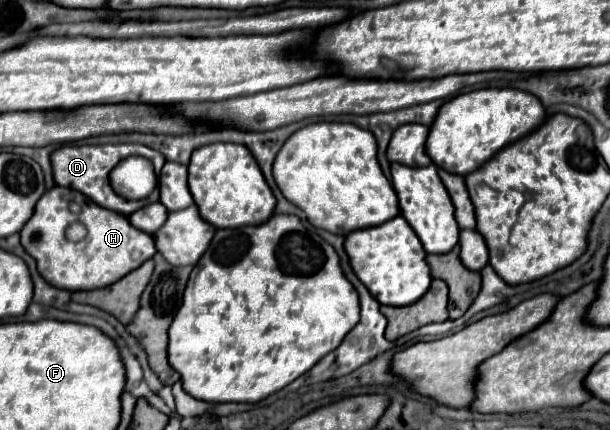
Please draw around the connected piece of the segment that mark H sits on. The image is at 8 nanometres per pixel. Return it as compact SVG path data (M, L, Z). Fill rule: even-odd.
M54 186L42 194L32 218L20 230L20 236L24 250L36 260L44 280L70 292L110 286L156 254L154 238L134 228L126 216L106 210L84 194L62 186ZM70 222L82 222L88 230L86 238L78 244L68 242L64 236Z

